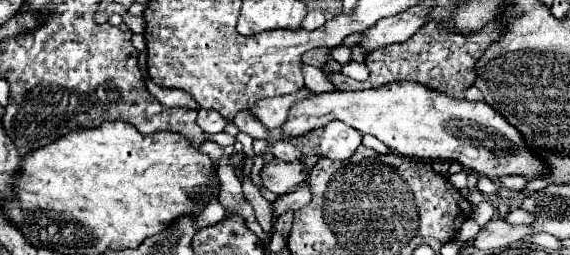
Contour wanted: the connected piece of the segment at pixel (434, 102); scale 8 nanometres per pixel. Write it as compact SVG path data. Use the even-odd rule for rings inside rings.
M392 82L382 88L360 92L336 90L314 94L292 106L288 122L282 130L286 136L300 136L312 128L326 126L330 120L342 120L362 134L376 136L400 156L456 160L478 176L500 178L514 174L530 180L550 174L548 162L534 148L530 148L520 130L490 104L456 100L416 82Z

